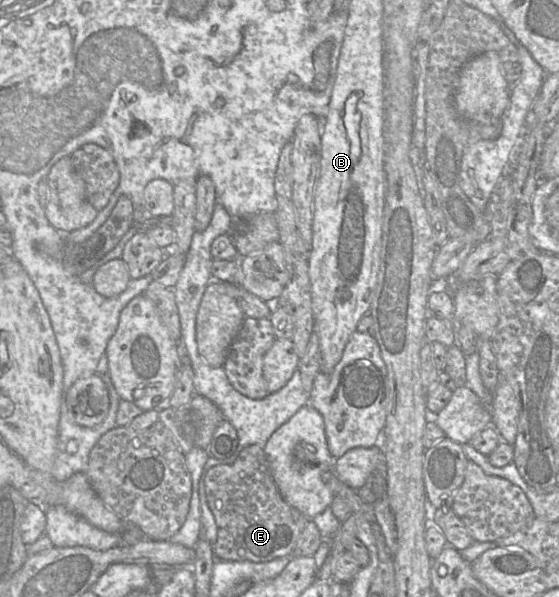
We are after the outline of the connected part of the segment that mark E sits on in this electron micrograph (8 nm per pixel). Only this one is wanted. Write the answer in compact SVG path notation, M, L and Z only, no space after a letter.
M258 445L241 448L230 464L203 470L200 479L217 526L217 538L212 545L216 560L260 563L289 556L306 524L312 520L284 500L271 475L267 457Z

